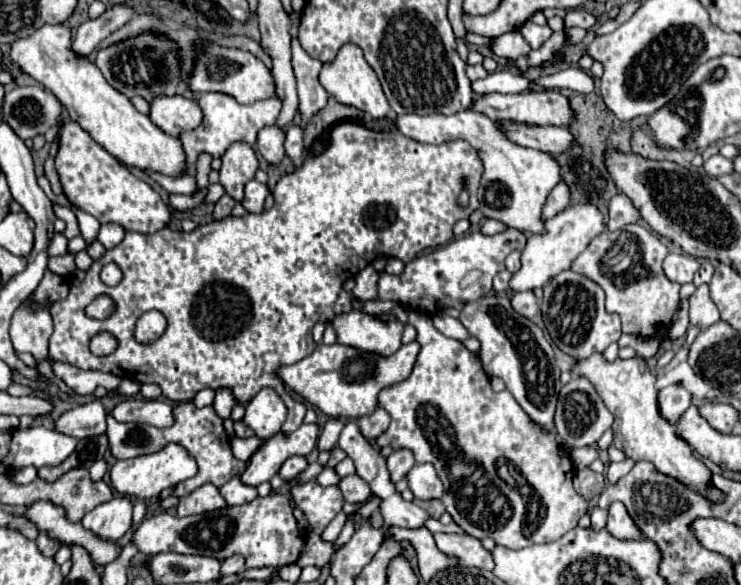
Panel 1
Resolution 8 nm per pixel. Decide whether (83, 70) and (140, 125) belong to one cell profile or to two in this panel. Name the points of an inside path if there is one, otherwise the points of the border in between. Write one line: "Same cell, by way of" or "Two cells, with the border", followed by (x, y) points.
Same cell, by way of (119, 120)

